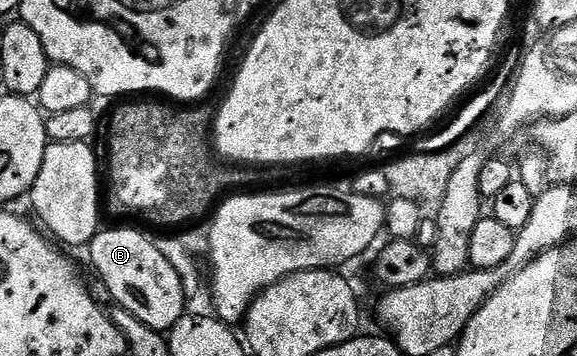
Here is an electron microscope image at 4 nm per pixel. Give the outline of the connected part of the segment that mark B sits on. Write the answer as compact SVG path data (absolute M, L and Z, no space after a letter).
M133 227L98 230L96 237L87 245L88 251L98 277L105 282L110 297L117 302L116 306L131 312L136 319L143 321L143 325L168 333L187 314L187 296L179 273L171 269L167 257L159 253L156 242L152 238L149 240L143 232Z

